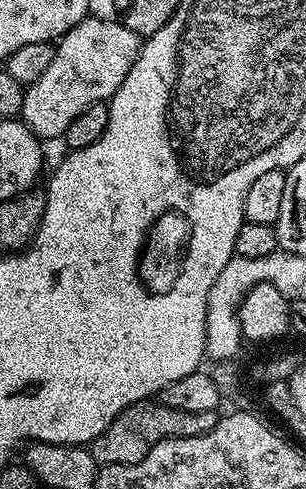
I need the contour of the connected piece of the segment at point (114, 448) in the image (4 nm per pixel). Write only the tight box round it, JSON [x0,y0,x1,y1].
[89,401,217,465]

